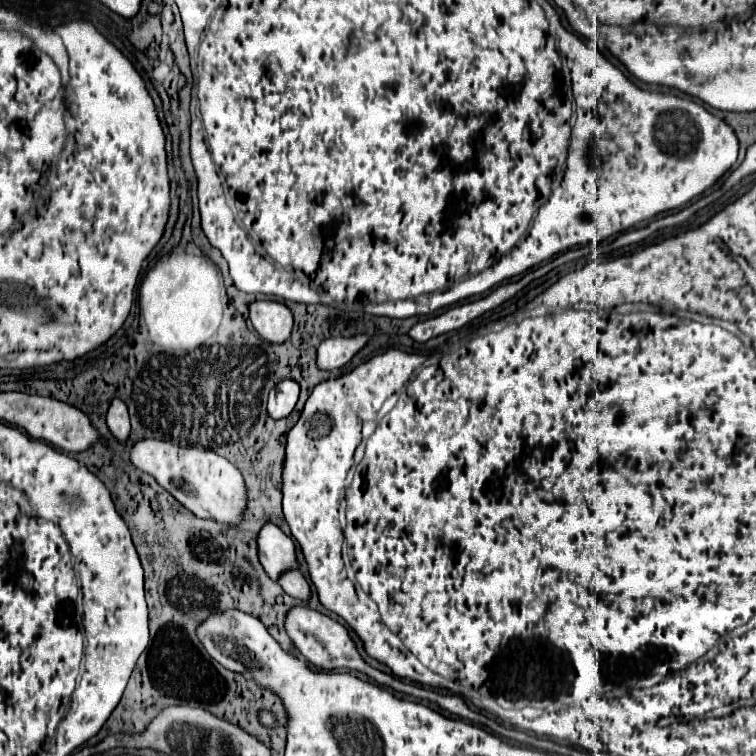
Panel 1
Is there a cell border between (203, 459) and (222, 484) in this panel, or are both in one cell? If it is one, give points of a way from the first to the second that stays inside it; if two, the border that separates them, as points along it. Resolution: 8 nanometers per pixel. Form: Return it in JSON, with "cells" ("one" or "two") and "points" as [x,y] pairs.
{"cells":"one","points":[[212,478]]}

